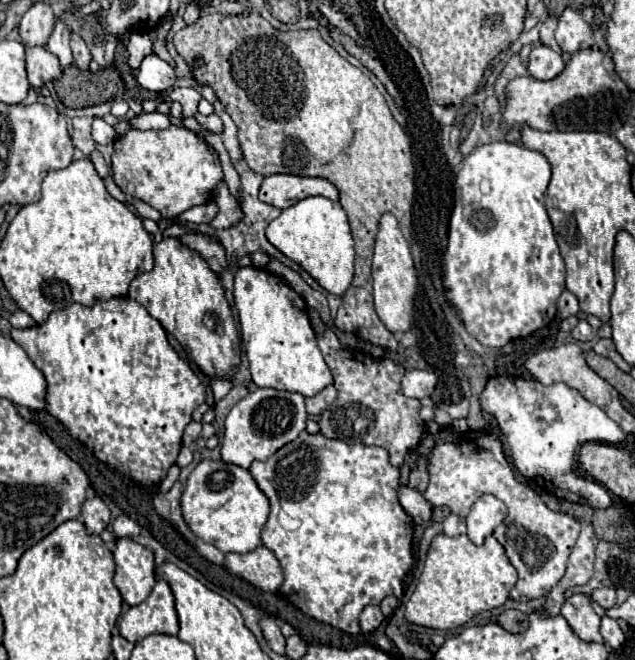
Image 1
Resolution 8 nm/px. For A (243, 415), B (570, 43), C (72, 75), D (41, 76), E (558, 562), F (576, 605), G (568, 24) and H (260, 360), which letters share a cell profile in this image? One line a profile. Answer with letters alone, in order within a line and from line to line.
A
B G
C
D
E
F
H

